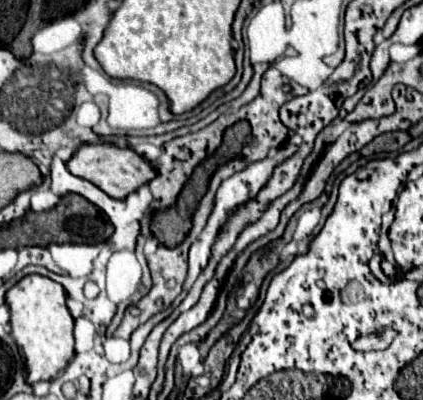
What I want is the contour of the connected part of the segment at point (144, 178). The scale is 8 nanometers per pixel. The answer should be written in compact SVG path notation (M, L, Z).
M85 144L85 146L77 148L73 152L71 160L67 162L67 170L73 176L79 176L83 180L93 182L107 196L117 198L117 200L129 196L131 192L135 192L139 186L147 184L155 176L151 164L143 156L139 156L131 148L119 148L119 146L113 146L113 144Z

